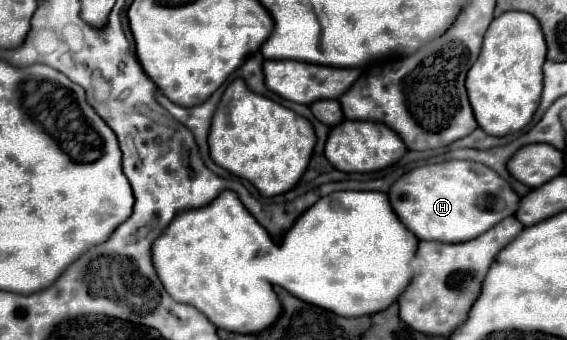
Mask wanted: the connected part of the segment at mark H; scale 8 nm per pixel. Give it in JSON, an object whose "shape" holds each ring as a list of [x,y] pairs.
{"shape":[[[467,160],[427,164],[403,174],[389,190],[389,200],[399,220],[419,238],[437,242],[467,242],[519,208],[517,192],[489,166]]]}

